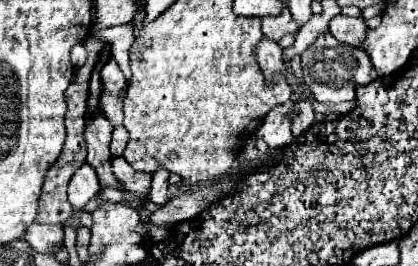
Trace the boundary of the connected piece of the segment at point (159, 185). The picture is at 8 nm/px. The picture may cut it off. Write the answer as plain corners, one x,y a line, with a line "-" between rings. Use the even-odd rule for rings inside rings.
159,166
159,168
153,172
153,182
151,182
151,202
163,206
163,204
169,200
167,188
169,188
169,172
167,172
167,168

